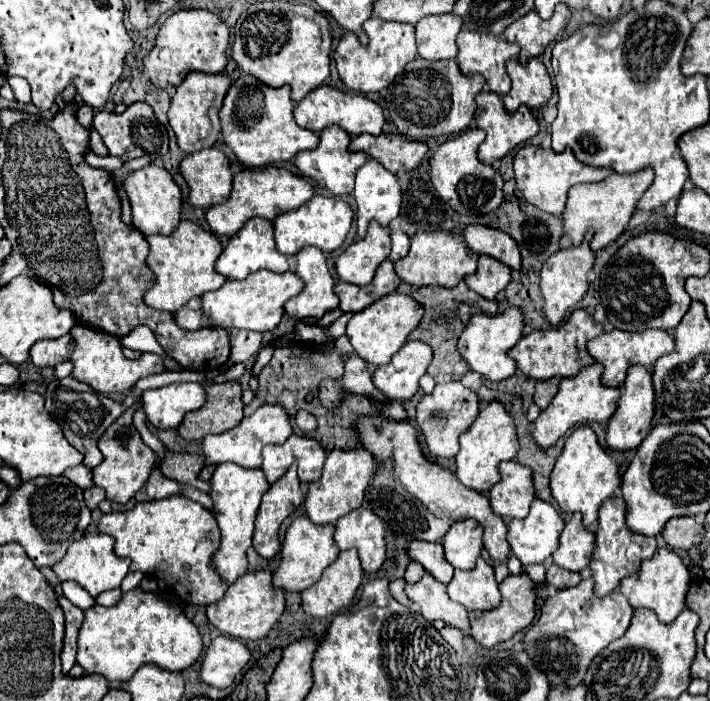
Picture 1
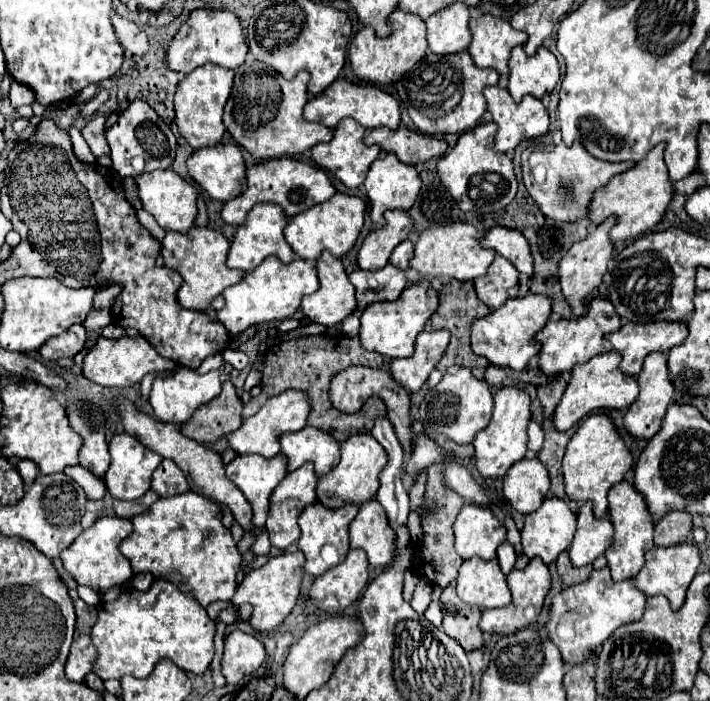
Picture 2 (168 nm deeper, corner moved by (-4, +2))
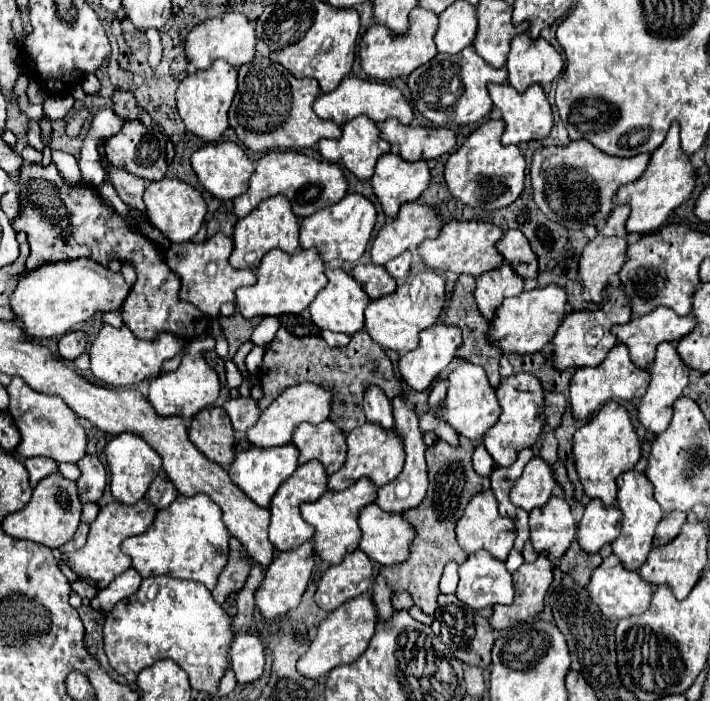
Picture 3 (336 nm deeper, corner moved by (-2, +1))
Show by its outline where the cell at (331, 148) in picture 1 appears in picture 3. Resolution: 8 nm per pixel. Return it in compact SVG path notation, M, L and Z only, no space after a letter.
M360 115L342 127L340 139L322 139L318 151L322 159L348 169L356 179L370 179L378 157L388 153L390 145L378 137L378 127Z

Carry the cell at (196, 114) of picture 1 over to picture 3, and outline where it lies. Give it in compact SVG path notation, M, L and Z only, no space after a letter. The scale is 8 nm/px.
M216 59L212 67L204 71L194 71L184 77L176 91L176 109L180 119L184 121L186 129L196 137L204 139L206 143L214 143L220 139L222 131L228 127L228 109L232 105L236 93L236 69L222 59Z

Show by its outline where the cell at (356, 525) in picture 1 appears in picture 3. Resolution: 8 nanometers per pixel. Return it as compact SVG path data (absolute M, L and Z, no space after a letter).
M376 503L366 505L358 515L362 537L358 549L380 565L394 565L408 559L414 529L402 515L386 513Z

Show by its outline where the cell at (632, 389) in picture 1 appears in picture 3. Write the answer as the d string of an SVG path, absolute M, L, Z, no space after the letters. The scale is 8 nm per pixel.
M660 343L660 347L656 347L656 359L650 365L648 373L650 373L650 385L648 385L646 395L638 403L638 421L644 429L648 429L652 433L662 433L670 425L672 403L682 395L682 389L688 385L690 369L682 363L682 359L676 353L676 347L672 343Z

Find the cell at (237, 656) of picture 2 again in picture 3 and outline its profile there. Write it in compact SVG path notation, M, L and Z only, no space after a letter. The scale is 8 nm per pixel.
M238 633L230 645L230 667L236 683L252 683L264 671L264 645L258 637Z

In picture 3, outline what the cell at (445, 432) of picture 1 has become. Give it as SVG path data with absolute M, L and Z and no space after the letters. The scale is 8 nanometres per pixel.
M464 363L458 369L454 369L448 375L446 399L444 399L444 403L434 413L442 421L446 421L448 425L452 425L458 435L462 435L462 437L466 437L470 441L482 439L484 433L498 421L498 415L500 415L496 393L490 387L484 369L480 365L472 365L472 363Z

